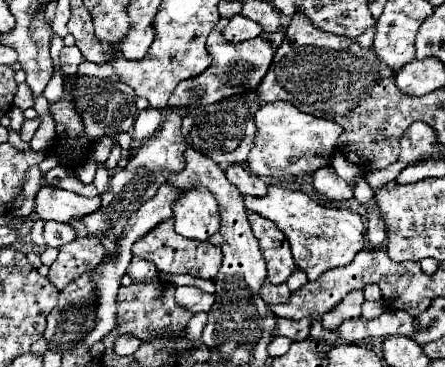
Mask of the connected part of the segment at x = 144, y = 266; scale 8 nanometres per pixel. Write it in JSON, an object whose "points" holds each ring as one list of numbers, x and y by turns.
{"points":[[133,258,129,268,127,268,127,274,135,280,135,282,145,282,145,280,153,280,157,278,157,268,155,264,151,264,149,260,141,260,141,258]]}

